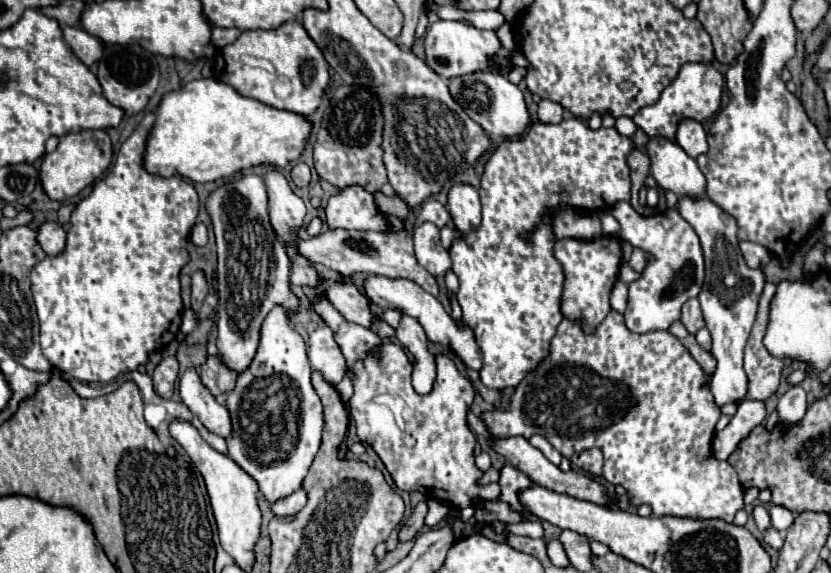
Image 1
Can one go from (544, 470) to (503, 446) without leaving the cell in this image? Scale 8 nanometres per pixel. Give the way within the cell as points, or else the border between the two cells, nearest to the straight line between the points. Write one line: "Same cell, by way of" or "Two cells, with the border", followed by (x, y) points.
Same cell, by way of (526, 457)

